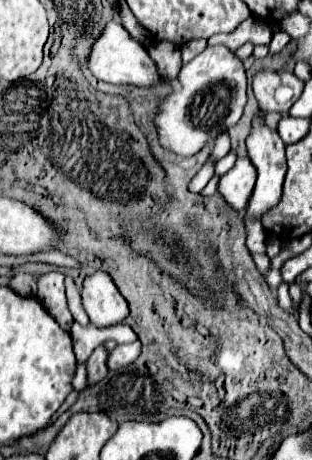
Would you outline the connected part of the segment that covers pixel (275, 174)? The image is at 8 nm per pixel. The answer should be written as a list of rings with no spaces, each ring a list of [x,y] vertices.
[[[261,109],[255,113],[255,117],[251,121],[251,133],[247,137],[247,157],[251,159],[253,167],[257,169],[257,183],[255,183],[253,195],[247,205],[247,215],[263,217],[263,213],[269,207],[277,205],[277,199],[281,197],[281,183],[283,183],[283,177],[287,171],[287,163],[285,163],[285,145],[283,145],[281,137],[277,135],[277,131],[273,131],[265,125]]]

